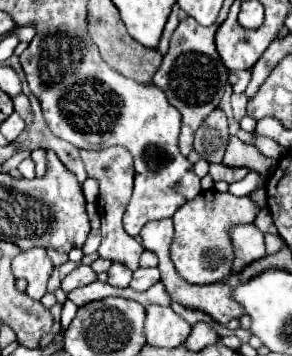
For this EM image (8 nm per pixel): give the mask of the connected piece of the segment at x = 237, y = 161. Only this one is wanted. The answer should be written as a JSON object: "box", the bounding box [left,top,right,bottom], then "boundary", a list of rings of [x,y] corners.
{"box":[224,136,274,176],"boundary":[[[230,136],[230,144],[224,154],[224,166],[230,166],[230,168],[246,166],[256,170],[262,176],[268,176],[270,170],[274,168],[274,160],[262,156],[254,146],[240,142],[236,136]]]}

